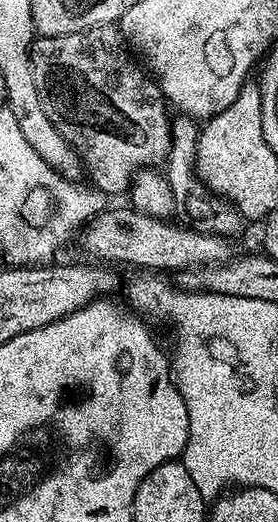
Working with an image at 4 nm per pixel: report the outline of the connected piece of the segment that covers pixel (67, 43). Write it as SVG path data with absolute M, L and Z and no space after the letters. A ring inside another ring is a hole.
M117 25L94 26L91 30L68 32L51 38L35 37L30 59L32 76L36 76L36 92L40 92L40 104L44 112L48 112L48 120L56 124L64 140L68 140L82 157L85 177L94 181L91 182L93 189L107 196L125 195L137 170L165 163L166 153L170 151L172 121L171 115L166 115L168 103L158 83L132 57Z

